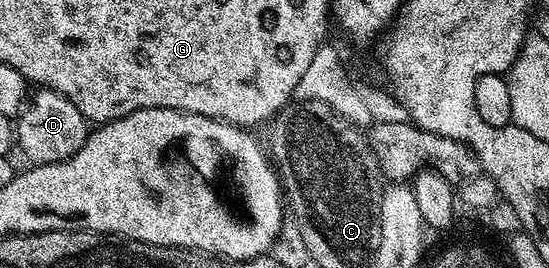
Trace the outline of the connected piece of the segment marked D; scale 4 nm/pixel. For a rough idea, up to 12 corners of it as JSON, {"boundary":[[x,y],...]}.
{"boundary":[[36,89],[17,118],[31,164],[85,144],[89,123],[56,90]]}

